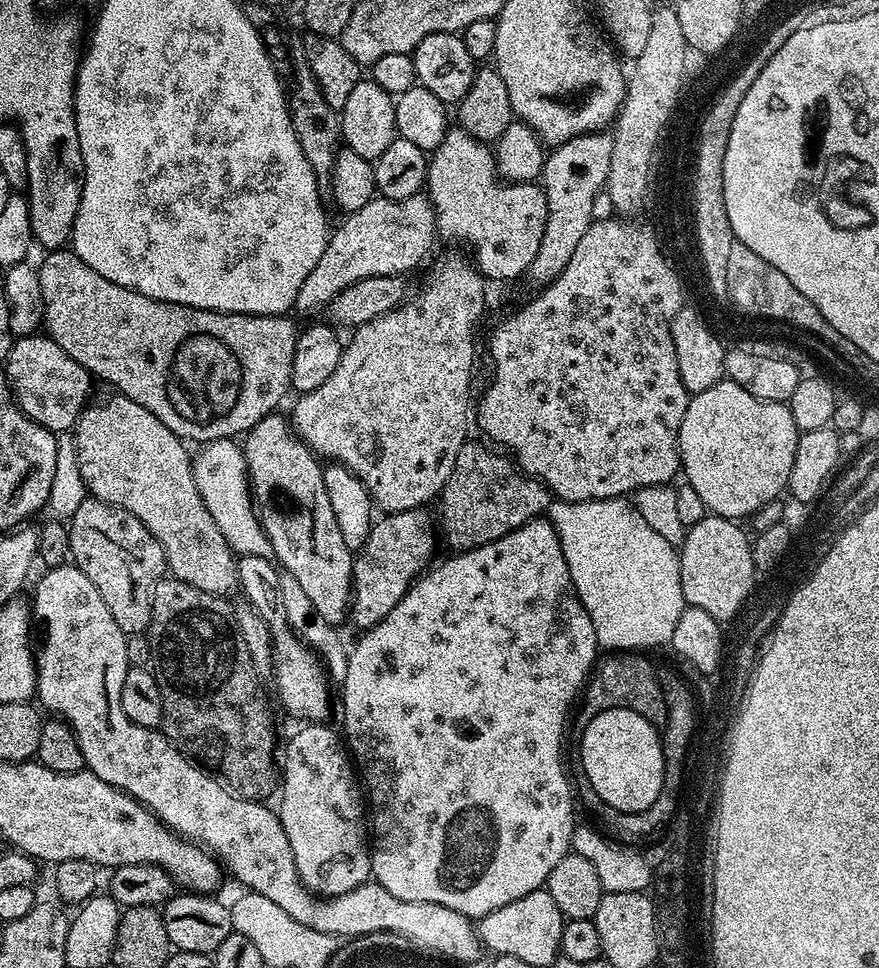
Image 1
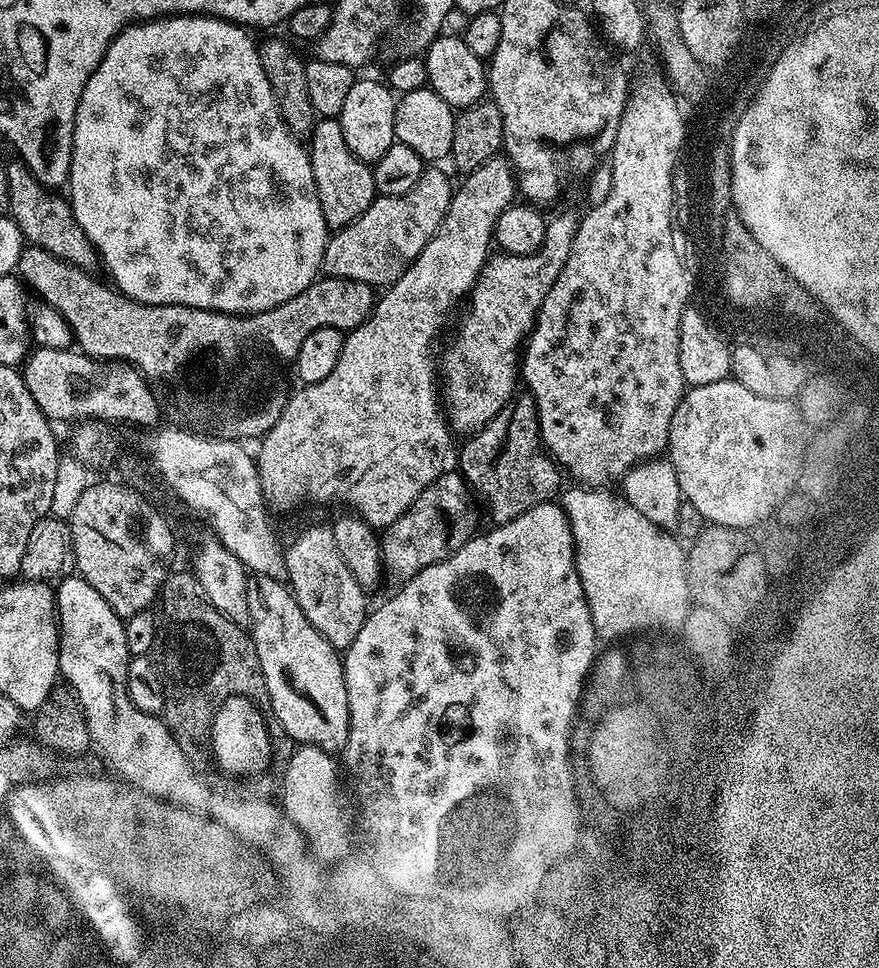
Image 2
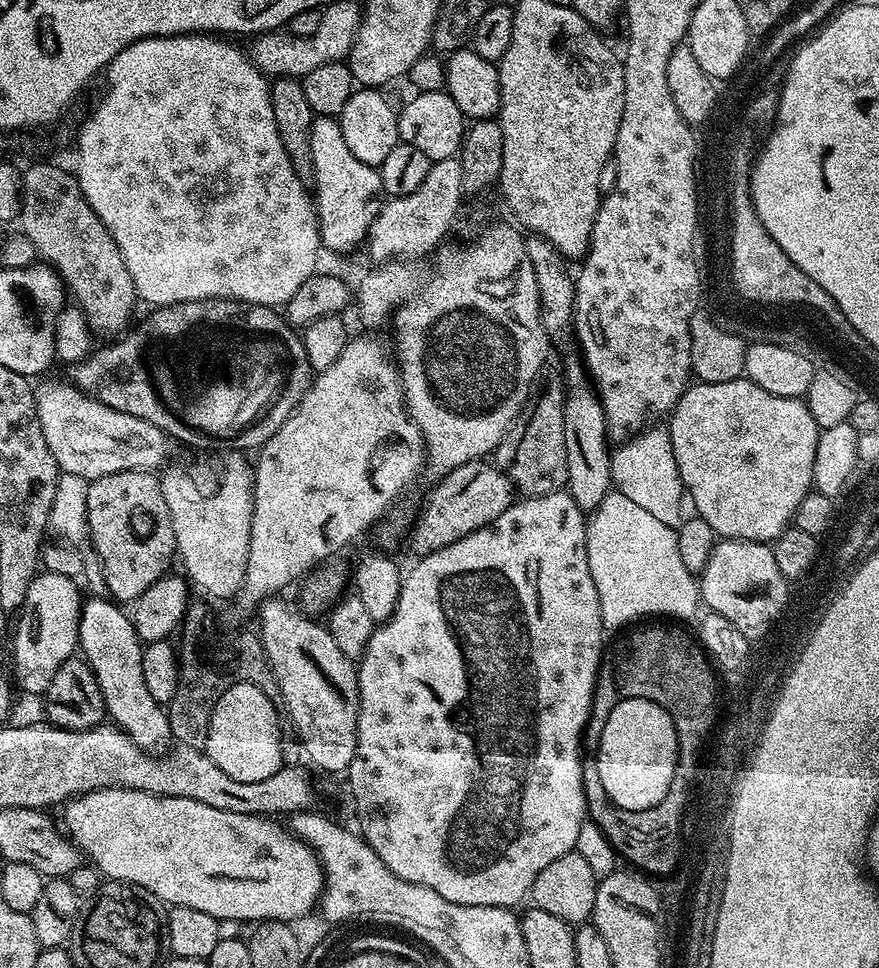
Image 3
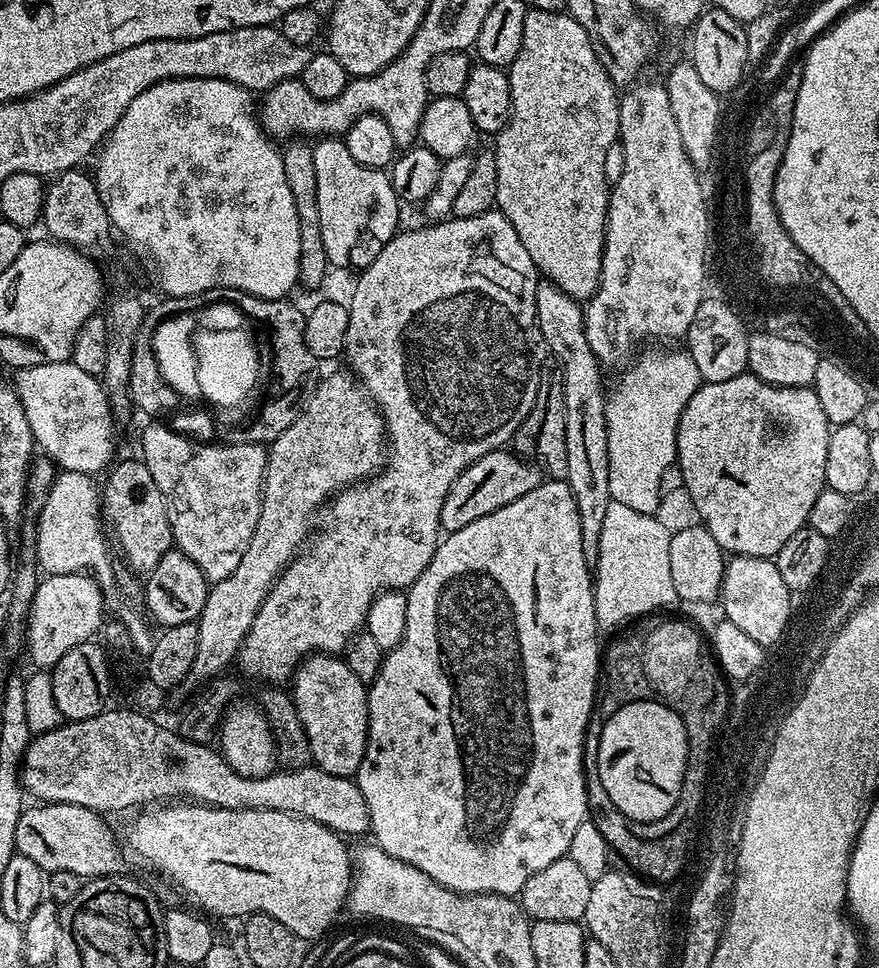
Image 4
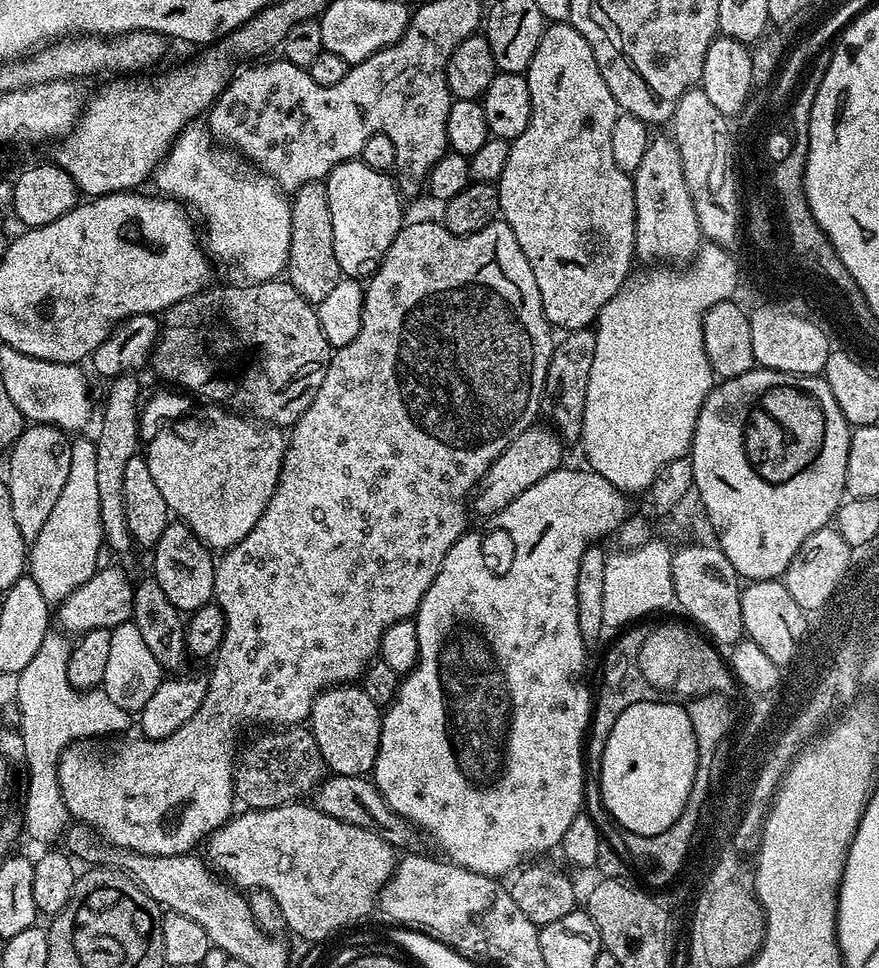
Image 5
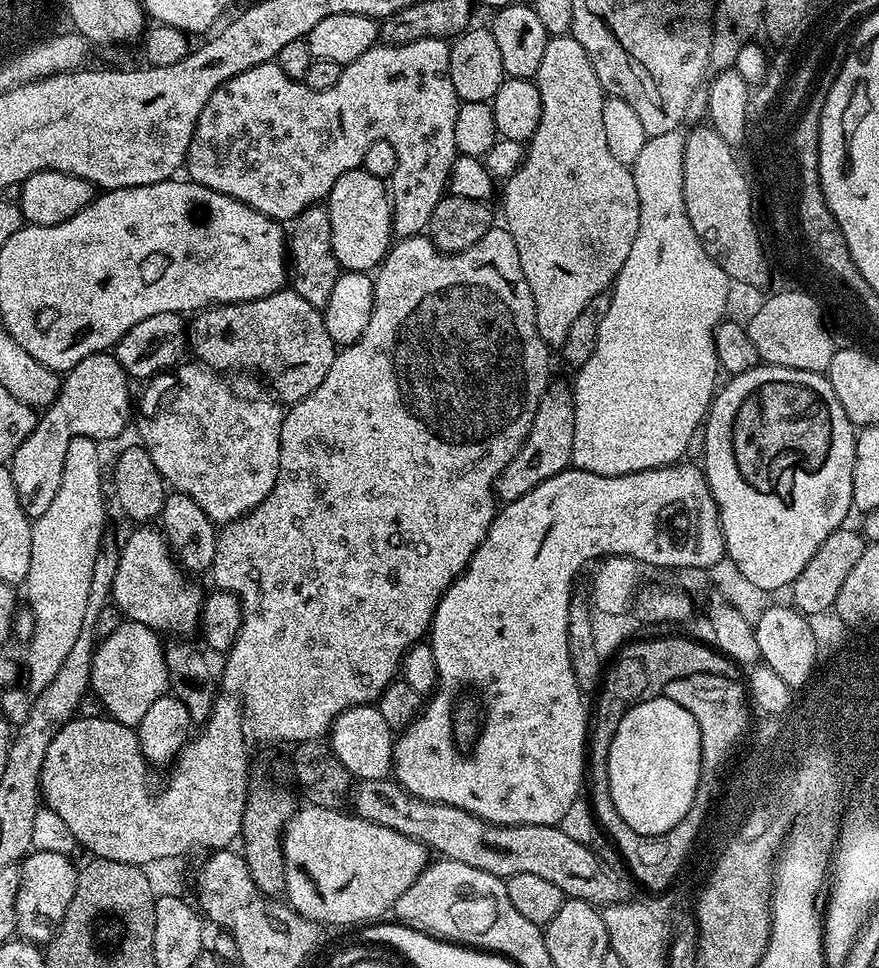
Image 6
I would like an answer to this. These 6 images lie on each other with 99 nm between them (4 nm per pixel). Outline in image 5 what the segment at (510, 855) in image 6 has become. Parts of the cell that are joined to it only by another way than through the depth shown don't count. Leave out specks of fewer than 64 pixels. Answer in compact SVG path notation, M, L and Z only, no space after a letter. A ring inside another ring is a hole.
M329 775L314 793L314 807L322 814L330 814L330 818L338 818L338 822L376 832L397 850L404 850L407 844L414 843L418 837L417 829L389 806L386 798L382 798L377 790L375 780L368 776Z

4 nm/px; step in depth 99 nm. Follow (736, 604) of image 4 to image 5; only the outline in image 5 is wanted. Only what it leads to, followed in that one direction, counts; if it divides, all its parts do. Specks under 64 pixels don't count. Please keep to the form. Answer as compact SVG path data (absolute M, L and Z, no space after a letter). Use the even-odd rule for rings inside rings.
M779 579L753 580L743 585L740 602L747 639L757 643L772 662L779 666L791 665L798 655L796 640L803 638L808 624L804 621L806 613L790 598L790 590Z

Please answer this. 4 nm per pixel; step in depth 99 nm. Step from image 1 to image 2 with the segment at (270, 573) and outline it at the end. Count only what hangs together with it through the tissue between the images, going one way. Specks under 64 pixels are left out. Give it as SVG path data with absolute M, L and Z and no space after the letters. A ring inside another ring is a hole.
M253 575L248 582L248 619L250 635L258 662L262 666L262 678L266 682L267 703L272 703L275 723L286 730L297 745L312 744L331 754L343 753L348 747L350 734L350 706L346 698L346 678L341 653L302 614L298 602L293 598L287 583Z

